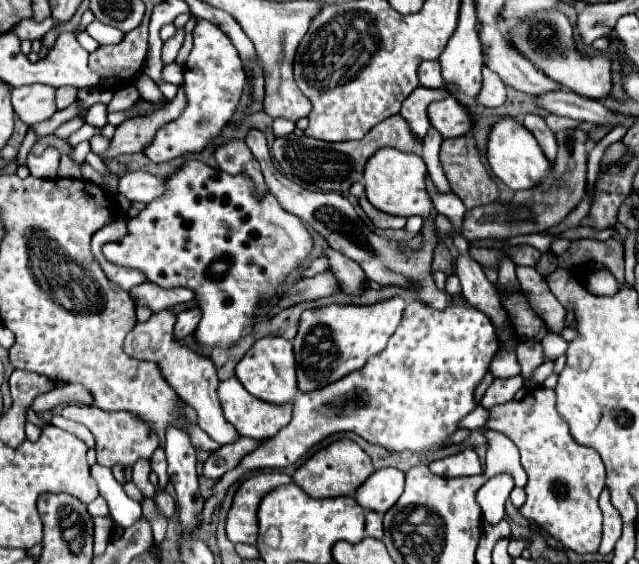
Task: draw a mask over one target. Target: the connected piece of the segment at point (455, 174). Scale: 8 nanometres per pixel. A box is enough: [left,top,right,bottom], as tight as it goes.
[441,136,499,210]

